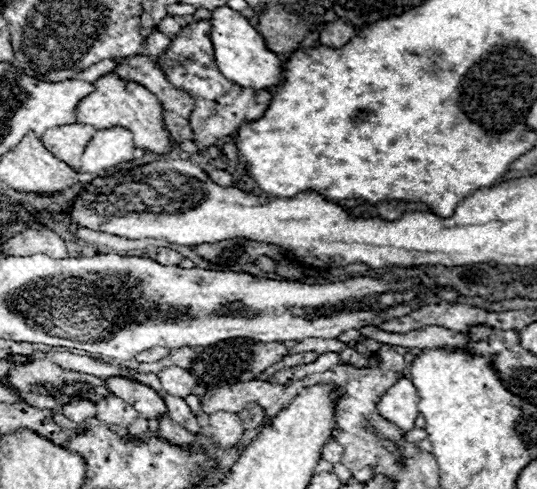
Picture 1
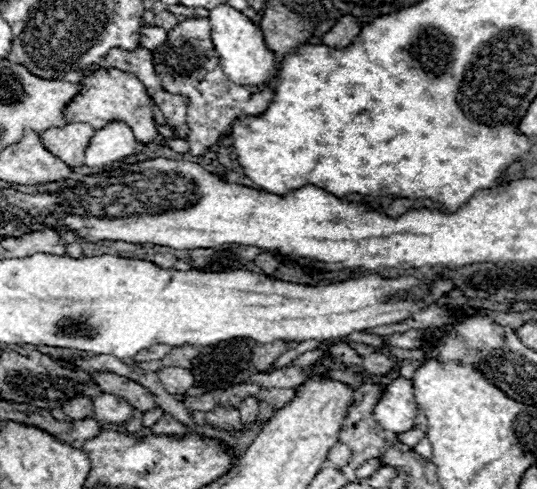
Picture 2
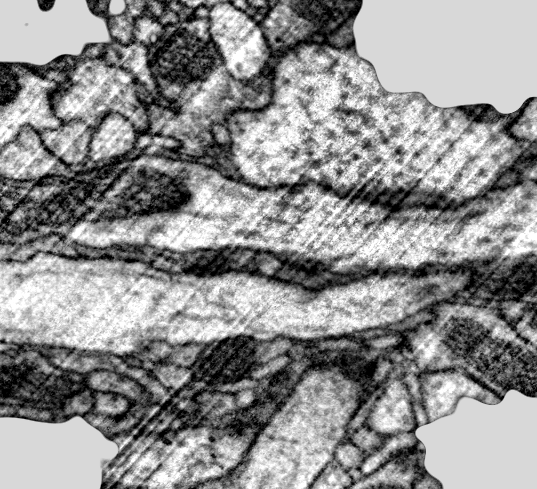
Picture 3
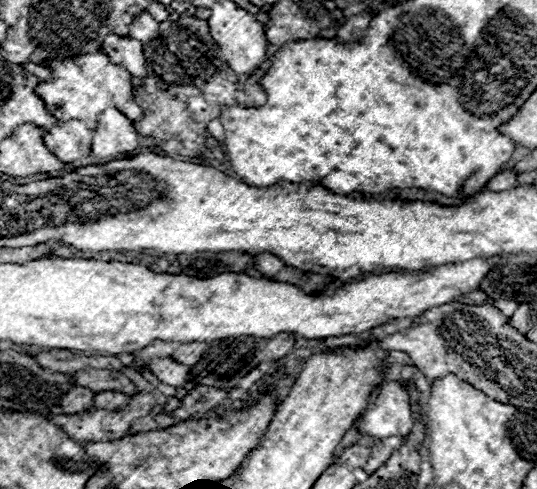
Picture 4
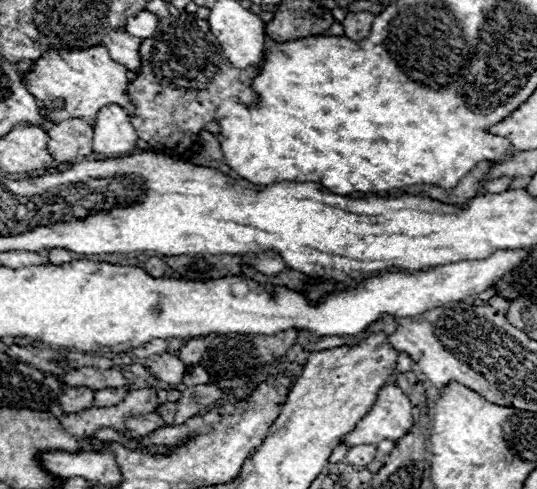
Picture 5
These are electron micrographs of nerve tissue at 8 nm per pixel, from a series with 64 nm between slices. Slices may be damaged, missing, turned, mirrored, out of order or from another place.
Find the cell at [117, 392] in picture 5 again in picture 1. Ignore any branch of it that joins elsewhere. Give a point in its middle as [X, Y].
[113, 411]

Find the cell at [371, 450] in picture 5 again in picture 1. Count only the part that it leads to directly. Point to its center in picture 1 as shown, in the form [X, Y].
[333, 452]

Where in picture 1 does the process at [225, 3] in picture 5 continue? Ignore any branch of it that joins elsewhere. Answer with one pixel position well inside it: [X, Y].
[241, 54]

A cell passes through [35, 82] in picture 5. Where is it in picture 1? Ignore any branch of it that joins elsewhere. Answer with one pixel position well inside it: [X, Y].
[115, 103]

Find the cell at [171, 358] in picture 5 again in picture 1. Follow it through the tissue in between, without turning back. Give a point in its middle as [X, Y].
[179, 382]

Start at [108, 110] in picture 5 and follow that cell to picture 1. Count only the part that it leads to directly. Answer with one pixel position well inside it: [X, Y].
[110, 147]

